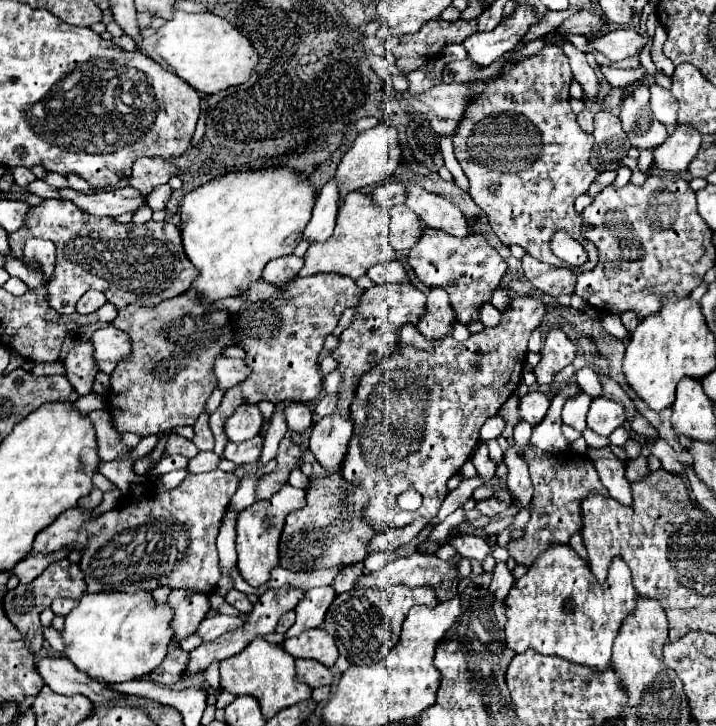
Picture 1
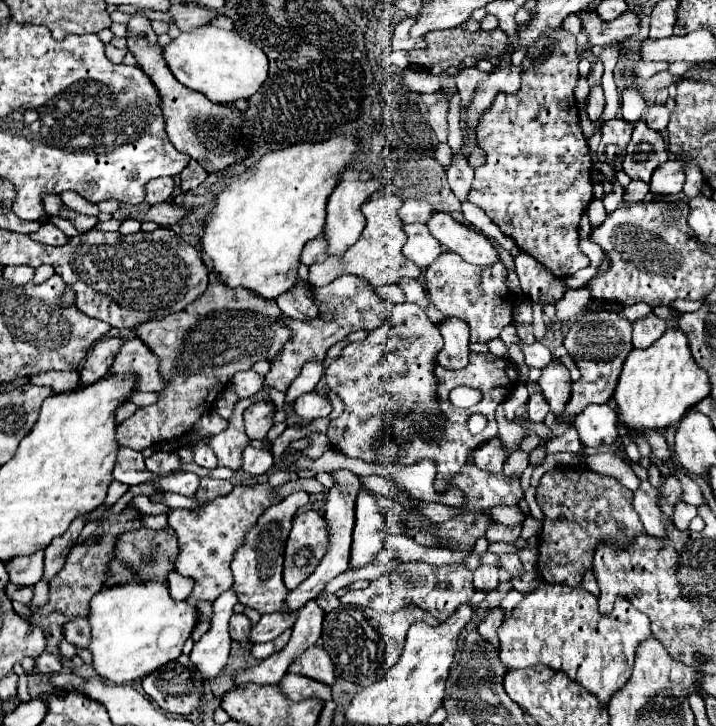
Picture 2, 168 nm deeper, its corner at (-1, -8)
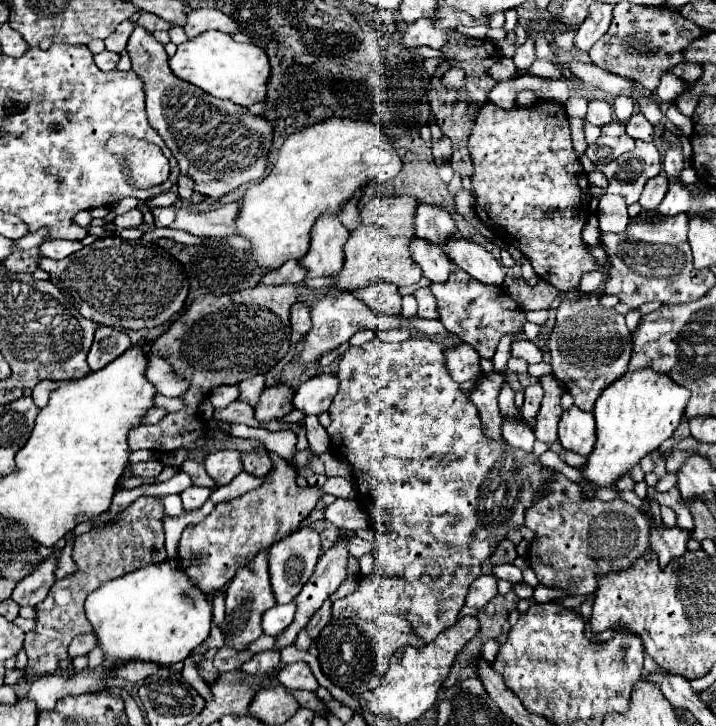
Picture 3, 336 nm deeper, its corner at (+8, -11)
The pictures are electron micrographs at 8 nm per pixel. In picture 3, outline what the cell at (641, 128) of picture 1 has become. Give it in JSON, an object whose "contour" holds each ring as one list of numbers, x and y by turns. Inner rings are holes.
{"contour":[[636,140,636,148,624,152,610,164,602,166,602,172,610,180,606,192,622,194,626,204,638,202,646,180,662,172,662,156,652,142]]}

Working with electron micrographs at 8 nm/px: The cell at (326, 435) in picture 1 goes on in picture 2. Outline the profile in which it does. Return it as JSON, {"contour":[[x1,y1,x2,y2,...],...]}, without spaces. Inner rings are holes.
{"contour":[[335,471,333,479,335,479,335,487,329,489,327,505,325,505,325,521,329,525,329,549,327,549,325,557,321,559,321,563,317,565,317,569,313,571,313,575,307,581,303,581,297,589,289,591,287,599,285,599,283,611,297,611,297,609,301,609,307,601,315,599,331,579,335,579,339,573,349,569,351,533,353,533,353,525,355,525,355,499,357,499,357,493,361,489,361,483,359,483,357,475,351,473,351,471]]}

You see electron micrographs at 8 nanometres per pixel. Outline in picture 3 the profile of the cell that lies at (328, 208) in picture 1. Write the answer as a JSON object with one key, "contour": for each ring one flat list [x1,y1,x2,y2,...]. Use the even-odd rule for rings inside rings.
{"contour":[[290,260,290,262,284,262,276,272,266,274,262,278,262,284,288,284,288,282,296,284,296,282,302,282,306,274,308,272,304,270,304,266,300,266,300,262]]}

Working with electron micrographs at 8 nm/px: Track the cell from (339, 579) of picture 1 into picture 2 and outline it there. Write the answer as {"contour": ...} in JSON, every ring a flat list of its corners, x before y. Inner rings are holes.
{"contour":[[321,594,317,597,317,603,325,614,341,605,340,599,335,594]]}

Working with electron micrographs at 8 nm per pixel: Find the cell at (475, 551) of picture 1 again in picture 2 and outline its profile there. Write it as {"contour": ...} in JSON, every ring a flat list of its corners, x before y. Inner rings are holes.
{"contour":[[479,565,473,573,473,585,477,591,495,591,499,585,499,577,497,577,497,569,493,565]]}

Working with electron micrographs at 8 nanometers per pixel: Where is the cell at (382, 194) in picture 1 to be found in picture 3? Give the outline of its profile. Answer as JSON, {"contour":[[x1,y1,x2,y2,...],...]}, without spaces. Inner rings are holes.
{"contour":[[420,204,414,212,414,228,416,236,432,240,432,242,444,242,448,236,454,234,454,222,440,206,434,204]]}

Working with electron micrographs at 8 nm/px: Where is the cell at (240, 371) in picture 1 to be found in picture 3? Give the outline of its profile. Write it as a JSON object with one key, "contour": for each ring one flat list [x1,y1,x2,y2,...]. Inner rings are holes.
{"contour":[[258,374,258,376,246,378,246,380,242,380,242,382,238,384,238,388,240,388,238,400,246,402,246,404,250,404,250,406,256,406,258,396,260,396,260,392,264,390,264,376]]}

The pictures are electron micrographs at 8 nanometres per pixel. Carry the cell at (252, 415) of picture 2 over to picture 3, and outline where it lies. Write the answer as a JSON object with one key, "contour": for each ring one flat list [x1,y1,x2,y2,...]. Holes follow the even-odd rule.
{"contour":[[272,386,260,394,260,402,254,406,254,418,258,422,270,422,286,416,292,410,294,392,288,386]]}

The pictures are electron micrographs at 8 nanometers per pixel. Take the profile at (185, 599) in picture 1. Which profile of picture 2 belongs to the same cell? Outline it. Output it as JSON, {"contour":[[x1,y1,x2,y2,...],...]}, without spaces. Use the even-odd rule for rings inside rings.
{"contour":[[235,485,229,495,217,497,215,501,207,503,197,511,173,509,169,513,169,525,175,529,181,549,177,557,177,571,181,565,181,573,191,573,191,577,195,579,195,589,189,595,187,603,197,605,197,601,215,601,221,593,225,593,233,585,229,565,233,561,235,549,243,545,245,533,257,523,257,517,277,501,281,499,275,495,275,489,271,485,255,485,255,487]]}

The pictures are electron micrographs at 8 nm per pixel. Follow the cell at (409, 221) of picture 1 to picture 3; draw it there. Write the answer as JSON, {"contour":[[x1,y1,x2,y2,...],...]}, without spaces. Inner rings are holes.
{"contour":[[414,236,410,244,410,252,412,252,412,260,422,268,424,276,430,282,444,282,448,278,452,264,448,256,444,256,438,244]]}

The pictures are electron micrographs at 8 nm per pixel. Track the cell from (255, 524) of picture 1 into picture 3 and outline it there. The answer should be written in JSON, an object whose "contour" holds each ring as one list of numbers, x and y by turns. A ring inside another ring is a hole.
{"contour":[[260,550,252,558,252,562,236,570,234,578,230,580,226,588,224,600,226,600,226,626,222,632,226,636,226,644,236,650,244,650,246,644,250,644,262,634,262,628,260,628,262,614,268,608,276,606,276,596,270,588,270,576,268,576,268,550]]}

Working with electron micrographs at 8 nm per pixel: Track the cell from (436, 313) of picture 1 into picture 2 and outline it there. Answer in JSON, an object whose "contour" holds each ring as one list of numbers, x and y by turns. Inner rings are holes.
{"contour":[[449,317,439,325,443,335,443,351,439,353,439,365,445,369,463,369,469,363,469,327,465,321]]}

